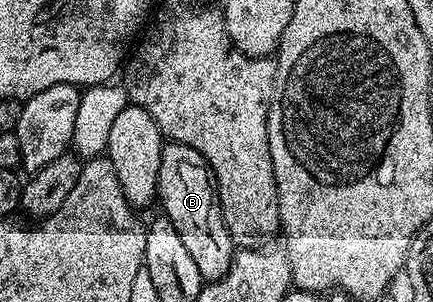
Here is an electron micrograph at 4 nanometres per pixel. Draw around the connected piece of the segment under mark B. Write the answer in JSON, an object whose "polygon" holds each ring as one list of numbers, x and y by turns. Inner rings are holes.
{"polygon":[[178,141,162,144,157,197,159,205,161,201,165,208,162,209,164,216,169,218,175,231,179,231,179,239,183,239,191,259,195,259,202,282,223,280,232,265,235,239,227,231,217,186,205,156,195,151,195,147,187,147]]}

